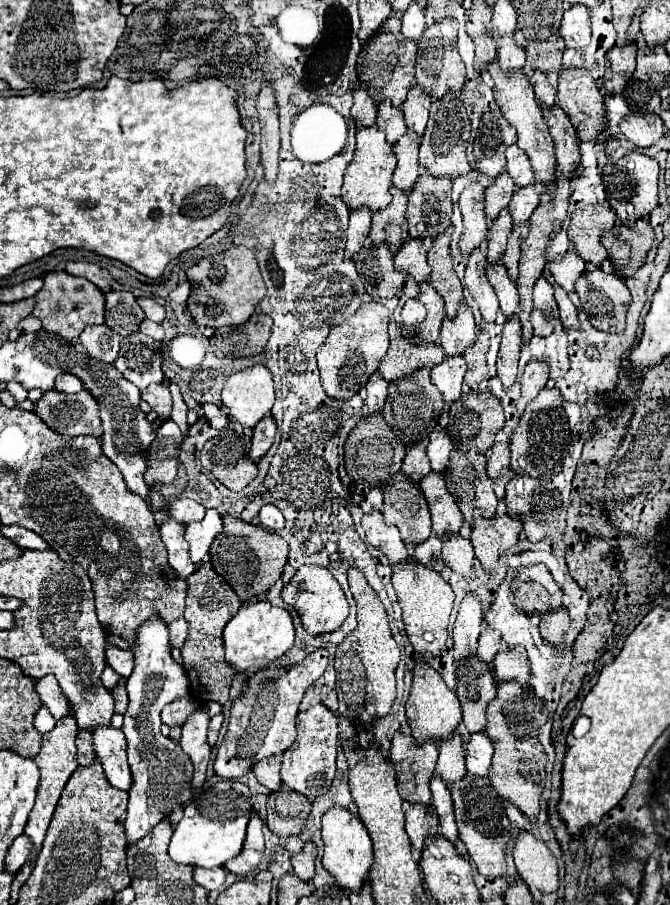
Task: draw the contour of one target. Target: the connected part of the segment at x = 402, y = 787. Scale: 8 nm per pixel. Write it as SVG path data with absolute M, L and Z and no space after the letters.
M400 732L392 738L390 762L396 770L398 792L402 800L410 804L432 804L430 778L438 760L438 748L434 740L426 740L422 746L416 744L412 736Z

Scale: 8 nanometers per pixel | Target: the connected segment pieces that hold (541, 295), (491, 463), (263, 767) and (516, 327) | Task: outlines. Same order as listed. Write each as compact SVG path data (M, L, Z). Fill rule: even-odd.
M540 276L534 284L534 310L532 310L532 326L536 336L548 336L554 330L558 320L558 306L554 300L552 284Z
M496 442L490 448L490 458L486 464L486 474L494 484L494 492L498 500L504 500L504 488L512 480L514 472L510 470L510 448L504 442Z
M282 754L278 756L270 756L266 760L260 760L258 764L254 764L252 772L256 774L258 782L264 784L268 790L278 790L280 788L280 762L282 762Z
M514 316L504 324L502 330L502 342L500 342L500 354L498 354L498 378L504 386L504 390L512 388L518 374L518 358L520 358L520 322Z

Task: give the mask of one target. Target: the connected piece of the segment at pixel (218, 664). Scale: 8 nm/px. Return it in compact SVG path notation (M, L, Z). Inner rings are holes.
M202 564L194 574L188 576L188 594L186 594L186 612L184 618L190 626L186 644L182 646L182 658L184 668L190 678L190 690L192 696L198 702L218 702L224 704L228 700L230 682L234 678L234 670L224 660L224 642L222 642L222 630L226 622L240 610L242 602L232 590L232 586L214 572L212 564Z

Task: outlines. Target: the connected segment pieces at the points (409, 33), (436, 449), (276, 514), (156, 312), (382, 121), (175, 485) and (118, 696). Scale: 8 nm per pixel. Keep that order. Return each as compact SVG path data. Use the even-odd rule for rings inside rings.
M412 4L404 16L402 16L402 36L406 40L420 40L422 34L426 30L426 22L424 22L424 10L416 4Z
M436 426L434 432L430 434L430 444L428 444L428 448L426 448L426 454L428 454L428 458L430 458L430 466L432 466L434 472L442 474L442 472L446 470L450 450L452 450L452 440L450 440L450 436Z
M272 504L262 506L258 518L260 518L262 526L264 526L264 528L270 528L270 530L280 530L280 528L284 526L284 516L282 516L280 510L278 510L276 506L272 506Z
M138 298L138 304L146 312L146 318L152 322L162 322L164 320L164 308L156 304L152 298Z
M384 100L378 106L378 118L376 118L376 128L382 130L386 134L386 142L388 144L396 144L398 138L402 136L402 132L406 132L406 124L404 124L404 116L400 108L394 108L390 104L390 100Z
M180 464L180 466L178 466L178 476L176 476L176 480L174 480L174 482L172 482L170 486L162 488L162 496L164 496L166 500L178 498L178 496L180 496L180 494L184 492L186 484L188 484L188 476L186 476L186 468L184 468L184 464Z
M122 678L118 686L114 688L114 700L116 700L116 712L124 714L128 708L128 696L126 696L126 680Z

